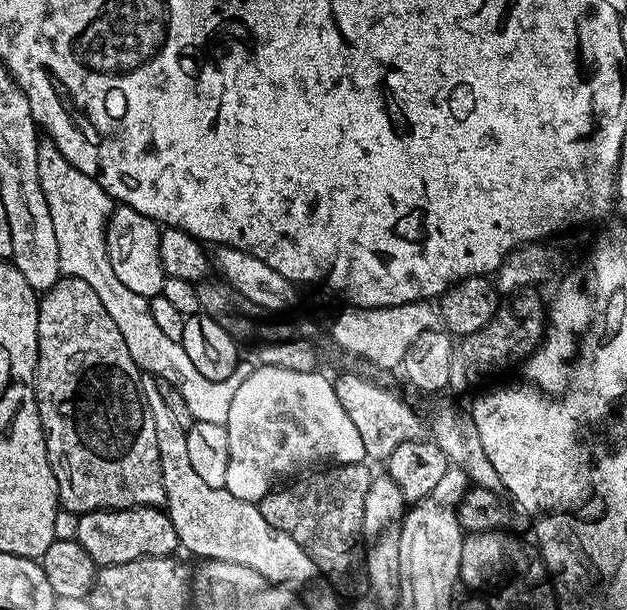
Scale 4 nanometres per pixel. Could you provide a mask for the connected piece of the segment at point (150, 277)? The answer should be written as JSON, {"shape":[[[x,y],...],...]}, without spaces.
{"shape":[[[116,207],[105,224],[105,251],[117,282],[145,297],[160,295],[165,279],[165,256],[159,249],[160,225],[132,208]]]}

